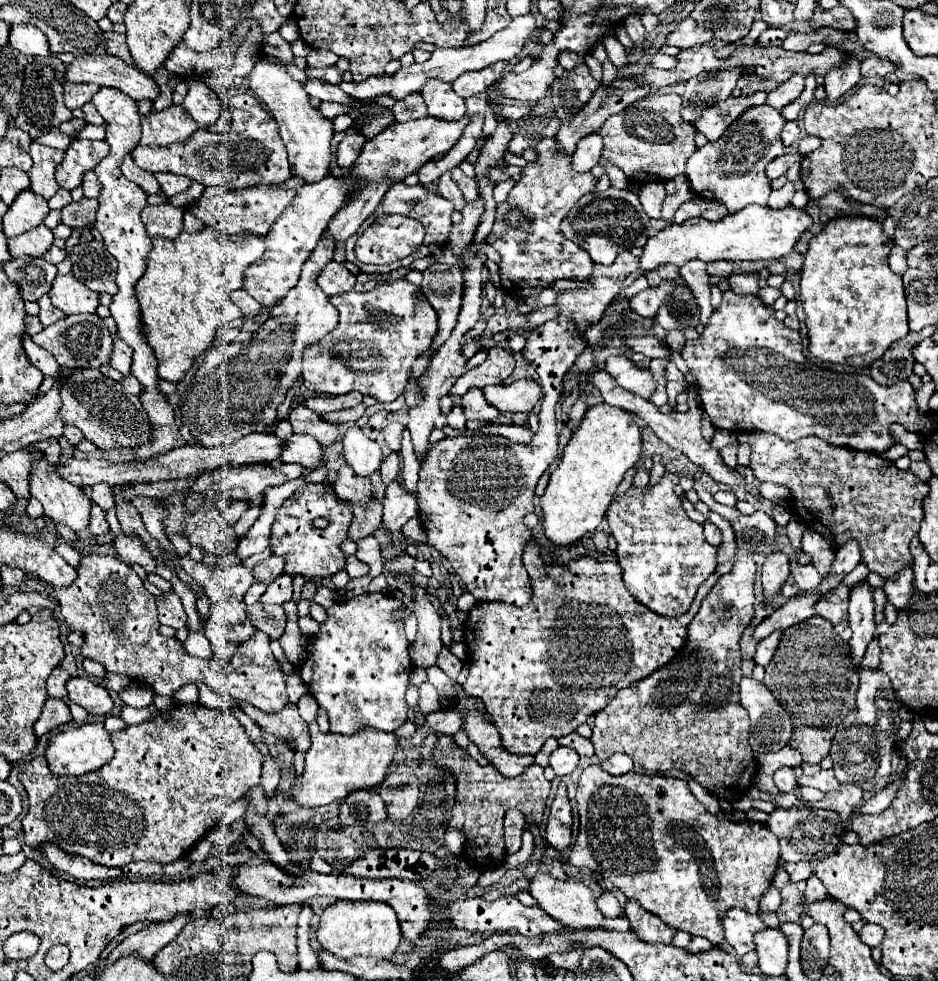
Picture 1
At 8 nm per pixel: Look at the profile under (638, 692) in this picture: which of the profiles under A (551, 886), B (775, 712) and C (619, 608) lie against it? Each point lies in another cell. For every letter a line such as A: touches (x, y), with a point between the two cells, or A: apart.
A: apart
B: touches (748, 717)
C: touches (656, 668)

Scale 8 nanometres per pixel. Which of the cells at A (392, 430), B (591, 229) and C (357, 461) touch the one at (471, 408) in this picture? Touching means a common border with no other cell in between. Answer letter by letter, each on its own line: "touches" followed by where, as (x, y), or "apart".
A: apart
B: apart
C: apart

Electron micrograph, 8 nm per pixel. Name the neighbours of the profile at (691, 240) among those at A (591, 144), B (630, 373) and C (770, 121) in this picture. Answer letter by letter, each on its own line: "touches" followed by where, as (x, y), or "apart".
A: apart
B: apart
C: touches (747, 205)

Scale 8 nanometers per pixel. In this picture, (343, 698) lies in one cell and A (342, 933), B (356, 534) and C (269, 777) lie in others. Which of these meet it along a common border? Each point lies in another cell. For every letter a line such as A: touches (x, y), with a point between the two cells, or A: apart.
A: apart
B: apart
C: apart

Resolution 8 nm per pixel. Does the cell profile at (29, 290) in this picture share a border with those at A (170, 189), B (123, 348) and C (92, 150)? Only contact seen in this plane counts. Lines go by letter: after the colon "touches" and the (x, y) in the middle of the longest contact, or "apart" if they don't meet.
A: apart
B: apart
C: apart

